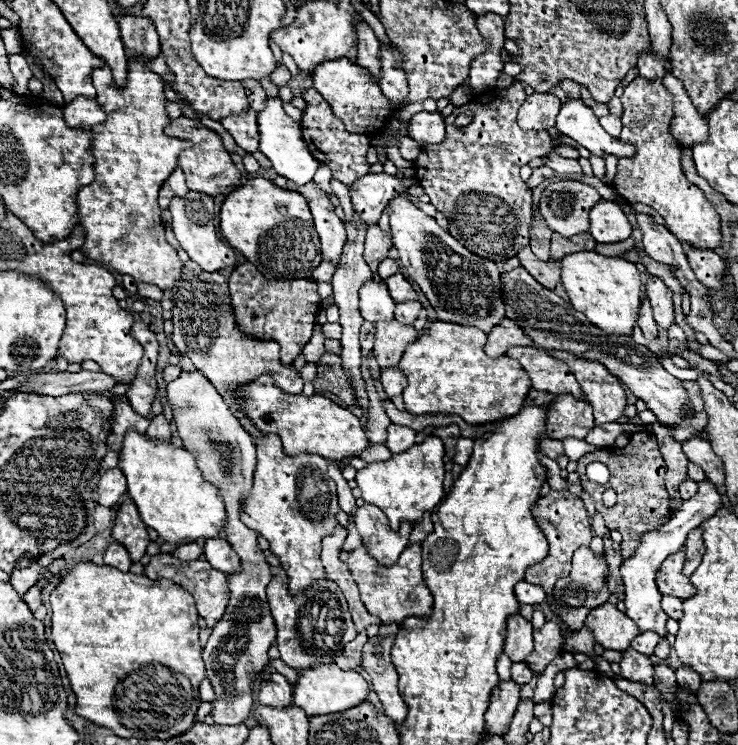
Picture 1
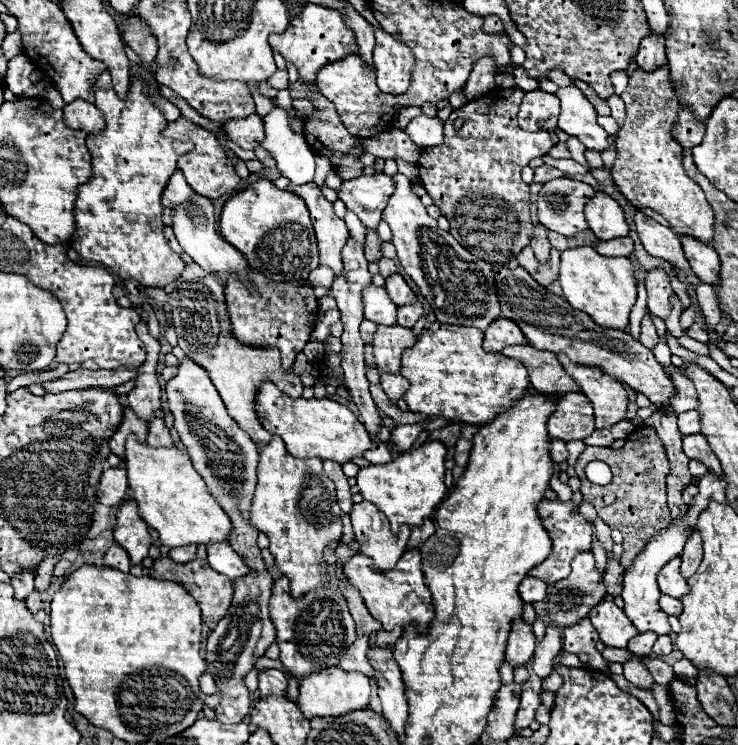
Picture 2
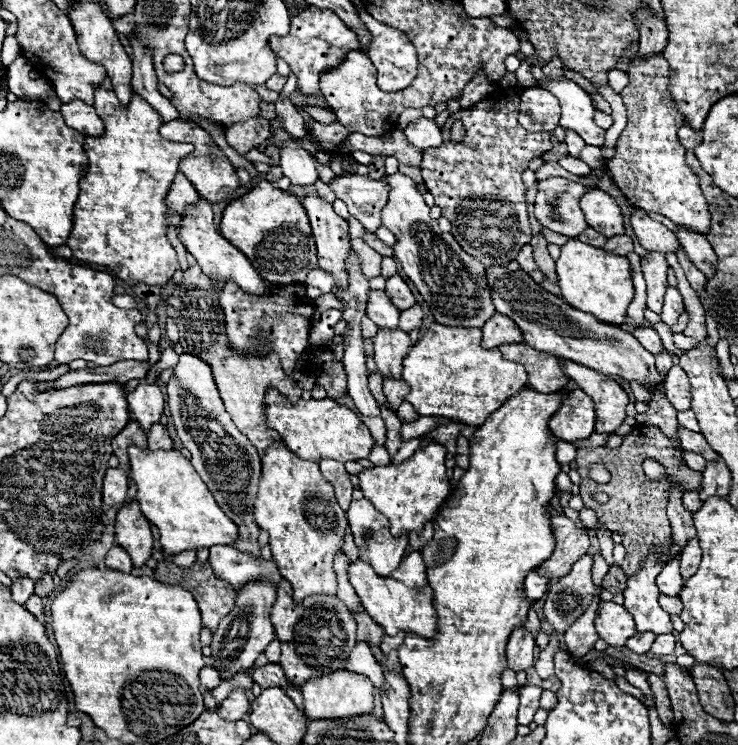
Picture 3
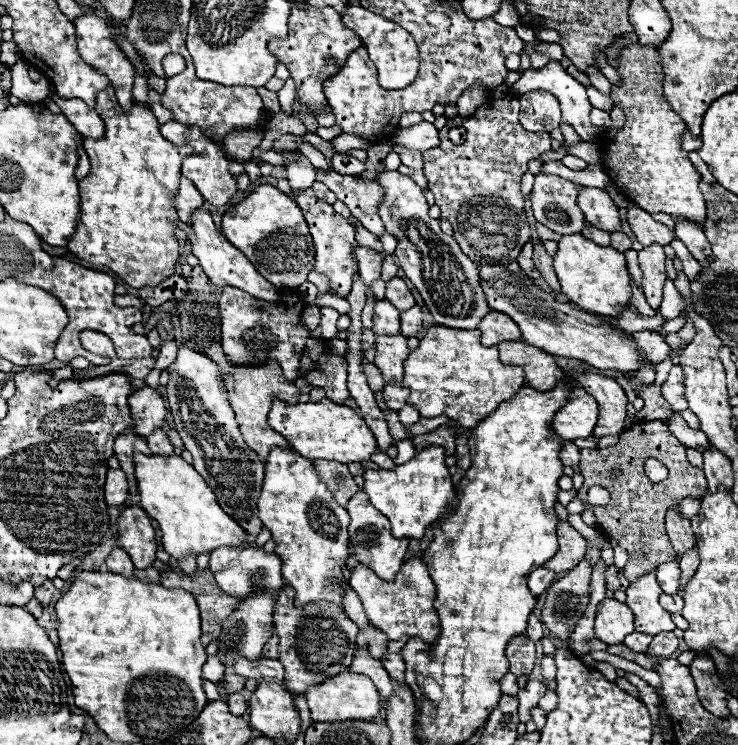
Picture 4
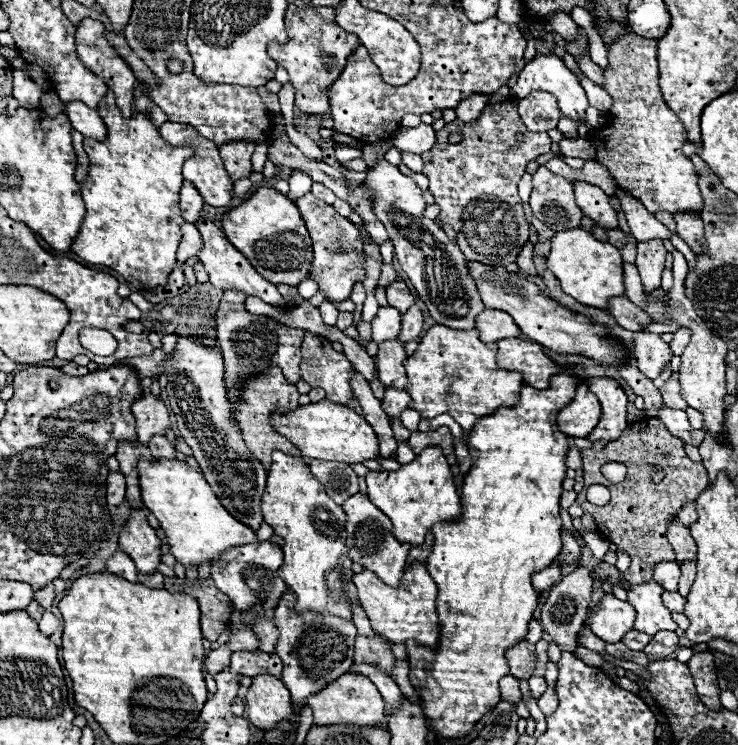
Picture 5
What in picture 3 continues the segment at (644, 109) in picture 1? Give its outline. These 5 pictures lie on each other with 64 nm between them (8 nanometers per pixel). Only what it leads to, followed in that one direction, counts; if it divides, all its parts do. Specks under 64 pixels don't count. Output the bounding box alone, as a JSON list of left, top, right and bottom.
[606,54,708,234]

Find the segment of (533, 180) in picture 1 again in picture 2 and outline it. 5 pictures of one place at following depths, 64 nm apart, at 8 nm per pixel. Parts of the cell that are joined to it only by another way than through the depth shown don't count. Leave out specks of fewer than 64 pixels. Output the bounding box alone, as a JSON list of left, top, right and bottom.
[534,164,566,182]

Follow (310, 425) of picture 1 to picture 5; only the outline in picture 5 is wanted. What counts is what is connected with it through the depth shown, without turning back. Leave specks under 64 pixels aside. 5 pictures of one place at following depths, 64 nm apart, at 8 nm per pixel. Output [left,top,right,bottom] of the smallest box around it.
[272,400,378,464]

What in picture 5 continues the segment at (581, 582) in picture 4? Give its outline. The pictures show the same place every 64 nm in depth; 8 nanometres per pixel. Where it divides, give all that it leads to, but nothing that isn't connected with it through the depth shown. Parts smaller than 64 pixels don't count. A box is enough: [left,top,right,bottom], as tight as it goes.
[540,568,594,652]

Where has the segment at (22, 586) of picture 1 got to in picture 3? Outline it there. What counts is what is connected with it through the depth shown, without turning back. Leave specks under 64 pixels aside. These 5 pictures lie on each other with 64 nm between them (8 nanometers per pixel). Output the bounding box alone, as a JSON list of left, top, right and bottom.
[10,578,34,604]

